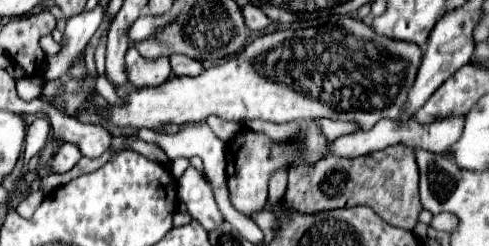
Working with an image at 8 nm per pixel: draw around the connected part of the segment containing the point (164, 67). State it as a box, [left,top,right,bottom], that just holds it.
[125,47,171,87]

